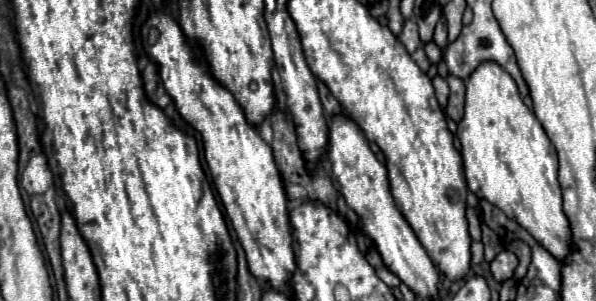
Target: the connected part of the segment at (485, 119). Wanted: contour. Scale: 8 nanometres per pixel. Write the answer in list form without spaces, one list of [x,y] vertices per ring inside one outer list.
[[[483,61],[467,79],[465,115],[457,127],[461,157],[469,189],[499,207],[508,218],[527,229],[553,257],[563,261],[569,253],[571,231],[561,209],[557,181],[557,153],[519,97],[513,77],[495,61]]]

